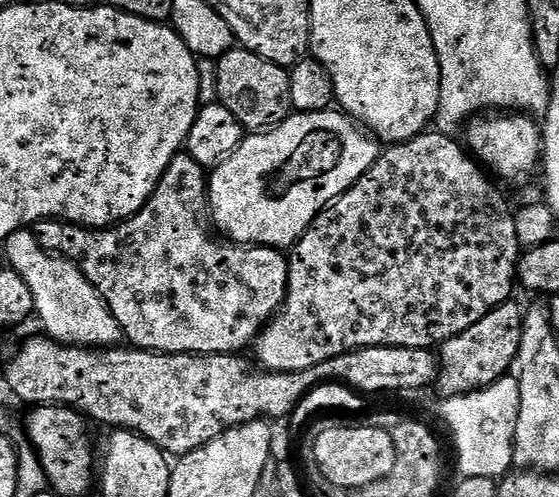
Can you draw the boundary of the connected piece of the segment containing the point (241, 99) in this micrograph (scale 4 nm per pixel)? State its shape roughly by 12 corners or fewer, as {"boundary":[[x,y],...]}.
{"boundary":[[242,47],[218,58],[215,93],[247,131],[290,117],[289,72]]}

